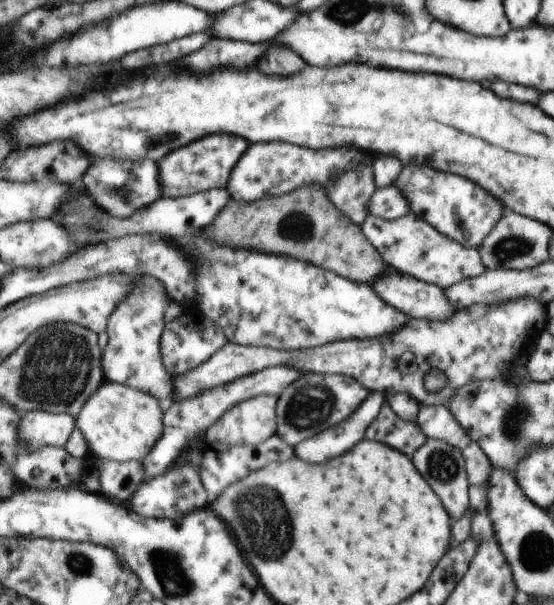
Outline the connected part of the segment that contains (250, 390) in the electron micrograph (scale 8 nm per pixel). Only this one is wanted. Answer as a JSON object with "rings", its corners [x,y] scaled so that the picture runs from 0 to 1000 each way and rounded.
{"rings":[[[520,602],[491,605],[455,620],[430,625],[419,633],[388,640],[384,645],[375,645],[357,656],[323,664],[307,664],[294,678],[292,719],[287,722],[285,731],[278,734],[278,739],[273,739],[273,745],[253,764],[258,772],[258,785],[265,790],[278,790],[296,782],[316,764],[316,759],[329,752],[329,747],[345,740],[348,729],[356,729],[356,726],[366,727],[374,709],[392,693],[399,691],[399,686],[406,686],[417,673],[424,673],[428,666],[469,651],[505,653],[542,621],[542,613]]]}

